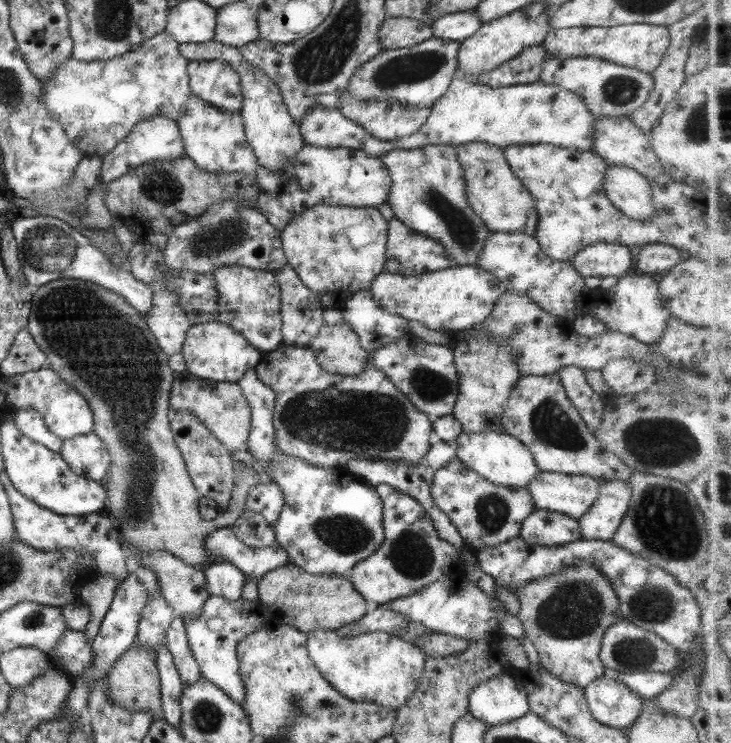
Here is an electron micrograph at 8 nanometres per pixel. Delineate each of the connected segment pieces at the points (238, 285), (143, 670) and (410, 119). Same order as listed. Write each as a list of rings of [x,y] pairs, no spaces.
[[[218,267],[210,274],[218,291],[218,321],[239,332],[260,351],[272,352],[283,344],[281,320],[281,288],[276,275],[248,267]]]
[[[137,639],[134,644],[112,665],[105,680],[106,692],[109,700],[127,708],[130,712],[149,712],[151,720],[158,721],[163,718],[161,701],[161,680],[158,667],[156,667],[156,655],[153,650],[141,646]]]
[[[342,96],[340,97],[340,102],[338,111],[345,118],[364,128],[370,136],[386,142],[402,140],[407,136],[412,136],[424,125],[431,112],[428,108],[406,107],[404,104],[400,104],[395,100],[387,100],[382,96],[380,98],[371,98],[370,100],[358,100],[353,96]]]

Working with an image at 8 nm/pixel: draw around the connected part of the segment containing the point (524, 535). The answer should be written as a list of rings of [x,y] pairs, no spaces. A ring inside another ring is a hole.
[[[538,508],[524,520],[519,536],[530,545],[542,547],[558,547],[582,539],[576,519]]]

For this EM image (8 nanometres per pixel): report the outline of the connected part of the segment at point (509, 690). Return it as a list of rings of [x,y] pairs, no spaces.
[[[503,673],[473,688],[470,714],[488,727],[506,724],[528,714],[529,695],[513,673]]]

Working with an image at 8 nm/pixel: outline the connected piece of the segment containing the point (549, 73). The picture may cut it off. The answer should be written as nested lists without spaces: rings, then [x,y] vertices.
[[[551,56],[542,64],[540,81],[574,92],[583,100],[590,113],[602,117],[632,116],[647,101],[653,90],[652,74],[613,64],[596,57],[566,58]]]

